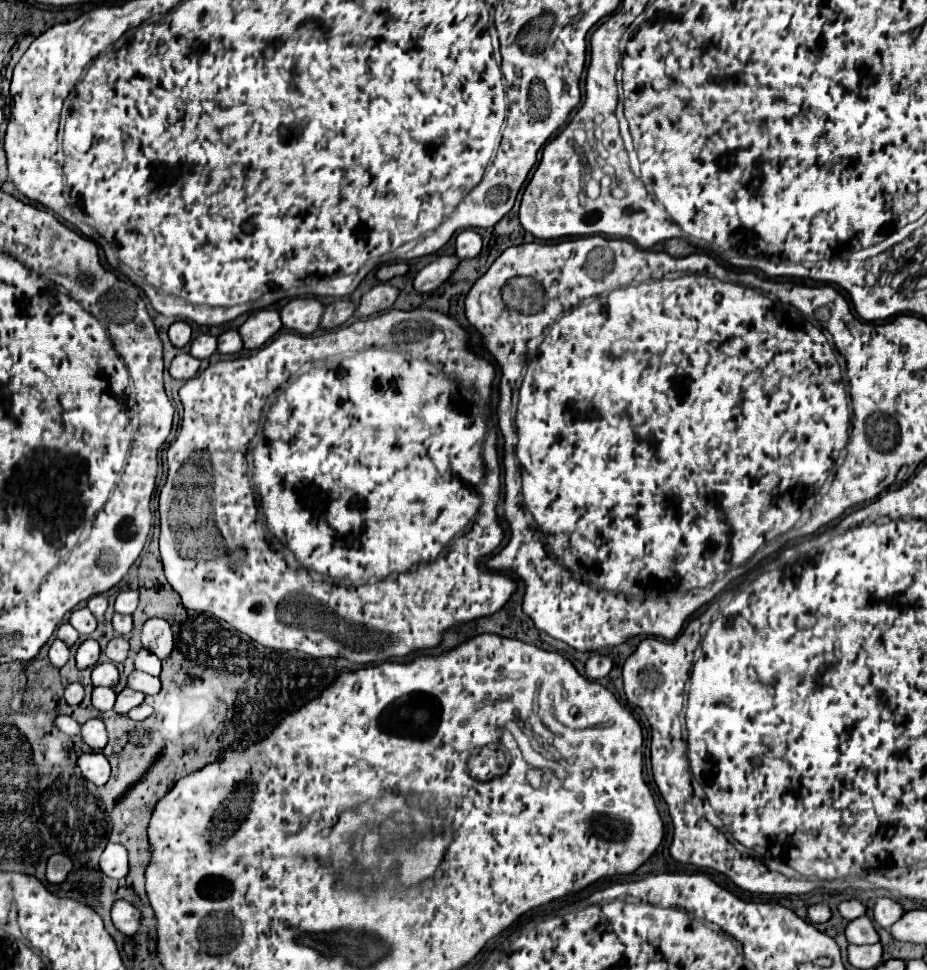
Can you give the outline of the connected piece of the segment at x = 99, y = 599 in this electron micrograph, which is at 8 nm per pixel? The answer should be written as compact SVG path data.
M93 596L89 602L87 602L87 608L91 610L91 614L97 618L97 620L101 620L103 618L103 614L105 614L105 610L107 610L107 598L105 596Z

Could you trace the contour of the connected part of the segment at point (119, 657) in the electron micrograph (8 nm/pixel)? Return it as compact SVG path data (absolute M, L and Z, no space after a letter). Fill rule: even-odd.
M121 636L109 640L109 644L107 644L107 648L105 648L105 654L107 654L109 660L113 660L113 662L123 662L123 660L127 658L127 654L129 654L129 644L127 644L127 640L121 638Z

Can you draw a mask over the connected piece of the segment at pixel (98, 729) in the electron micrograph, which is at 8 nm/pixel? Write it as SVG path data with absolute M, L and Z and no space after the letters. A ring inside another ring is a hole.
M99 718L95 720L87 720L83 726L81 726L81 738L87 746L91 746L93 750L103 750L105 744L107 744L107 732L105 732L105 726Z

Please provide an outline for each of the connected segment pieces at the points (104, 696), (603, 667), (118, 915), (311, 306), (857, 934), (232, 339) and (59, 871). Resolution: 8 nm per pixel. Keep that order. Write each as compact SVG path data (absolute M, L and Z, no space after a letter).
M93 688L93 696L91 696L91 702L97 710L105 712L105 710L111 710L113 704L115 704L115 690L113 688Z
M593 654L585 664L585 676L589 680L599 680L599 678L605 678L611 670L611 660L607 656L601 656L601 654Z
M115 900L111 908L113 924L127 936L133 936L139 930L139 912L127 900Z
M295 298L281 308L283 326L299 334L313 334L323 314L323 304L317 298Z
M859 916L851 920L845 928L845 936L849 944L875 944L879 942L879 936L867 916Z
M227 330L219 336L219 346L217 346L219 354L225 354L225 356L237 354L241 348L243 348L243 342L241 342L241 336L237 330Z
M53 854L53 856L47 860L47 872L45 872L45 876L47 876L47 880L49 880L51 884L59 884L59 882L63 882L63 880L67 878L71 866L73 866L73 864L71 864L71 860L69 860L67 856L63 856L63 854Z

